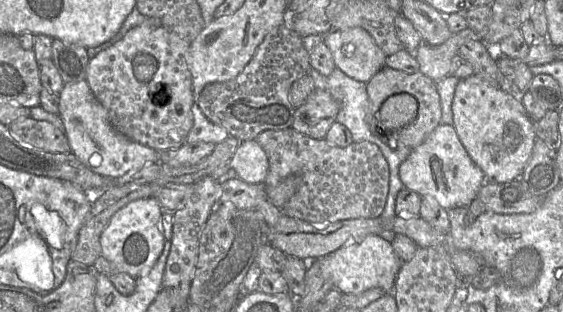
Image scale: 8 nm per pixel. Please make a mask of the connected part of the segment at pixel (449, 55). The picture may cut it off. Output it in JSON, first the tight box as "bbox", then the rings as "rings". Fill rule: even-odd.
{"bbox":[413,30,478,82],"rings":[[[465,30],[451,35],[440,45],[422,42],[413,53],[419,64],[419,71],[437,82],[450,75],[452,58],[458,54],[459,47],[469,38],[478,39],[472,30]]]}

